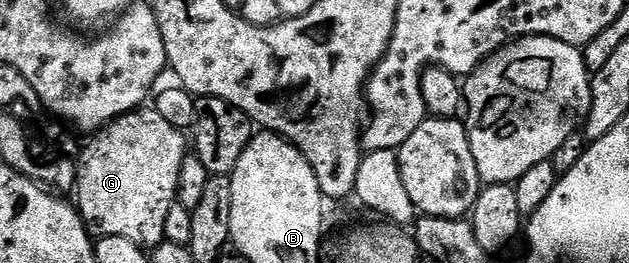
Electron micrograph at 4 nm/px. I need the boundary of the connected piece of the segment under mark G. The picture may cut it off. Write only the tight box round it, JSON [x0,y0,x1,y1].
[75,107,187,247]

